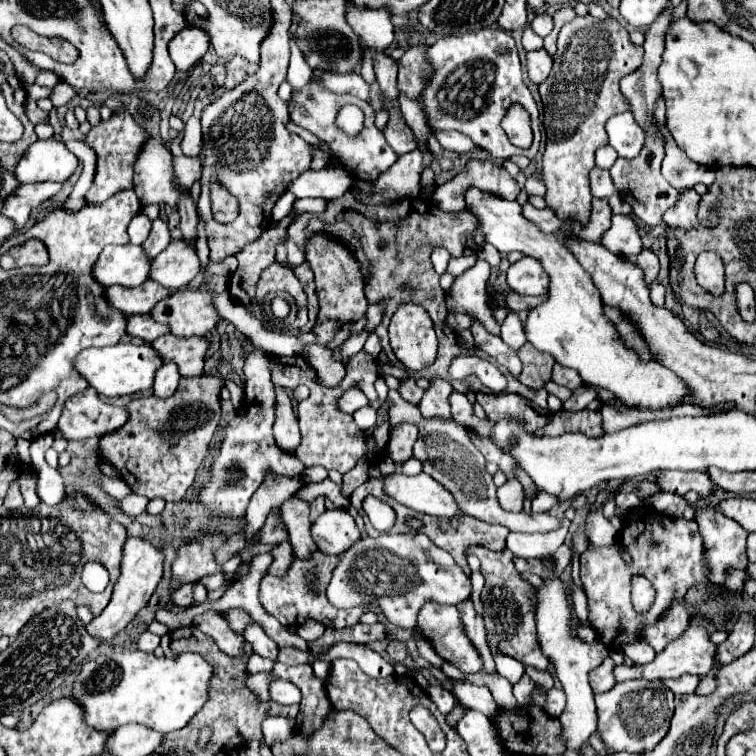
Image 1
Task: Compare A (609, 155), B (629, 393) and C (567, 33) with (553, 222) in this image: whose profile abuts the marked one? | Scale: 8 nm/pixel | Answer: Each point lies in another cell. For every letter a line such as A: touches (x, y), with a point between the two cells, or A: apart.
A: apart
B: touches (534, 223)
C: touches (557, 216)

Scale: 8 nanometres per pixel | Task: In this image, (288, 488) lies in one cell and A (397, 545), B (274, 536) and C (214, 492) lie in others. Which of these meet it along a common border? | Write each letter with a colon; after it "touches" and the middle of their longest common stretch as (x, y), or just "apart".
A: apart
B: touches (267, 516)
C: touches (260, 485)

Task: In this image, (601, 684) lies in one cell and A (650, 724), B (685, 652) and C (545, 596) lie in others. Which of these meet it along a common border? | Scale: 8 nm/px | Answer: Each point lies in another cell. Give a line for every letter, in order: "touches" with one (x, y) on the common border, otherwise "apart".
A: touches (606, 690)
B: touches (613, 674)
C: touches (589, 674)

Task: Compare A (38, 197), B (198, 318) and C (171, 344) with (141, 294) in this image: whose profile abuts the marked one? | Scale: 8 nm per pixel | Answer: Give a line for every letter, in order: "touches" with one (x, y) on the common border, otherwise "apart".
A: apart
B: touches (163, 299)
C: apart

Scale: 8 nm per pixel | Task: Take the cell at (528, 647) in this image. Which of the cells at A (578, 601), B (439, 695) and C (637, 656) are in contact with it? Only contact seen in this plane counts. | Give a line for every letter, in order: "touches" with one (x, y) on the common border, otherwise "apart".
A: apart
B: apart
C: apart

